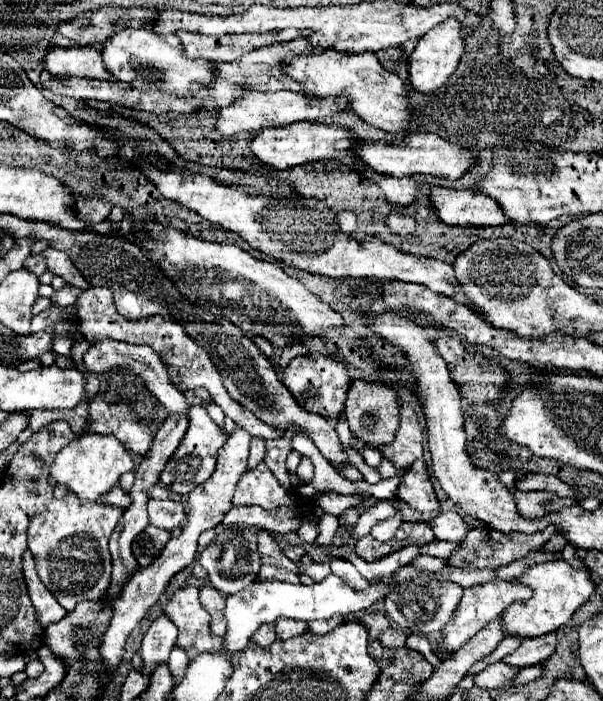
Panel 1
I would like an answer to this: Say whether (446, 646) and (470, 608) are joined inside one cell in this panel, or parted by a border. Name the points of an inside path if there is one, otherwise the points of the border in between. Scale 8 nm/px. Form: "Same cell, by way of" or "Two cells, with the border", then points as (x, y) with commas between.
Same cell, by way of (460, 628)

